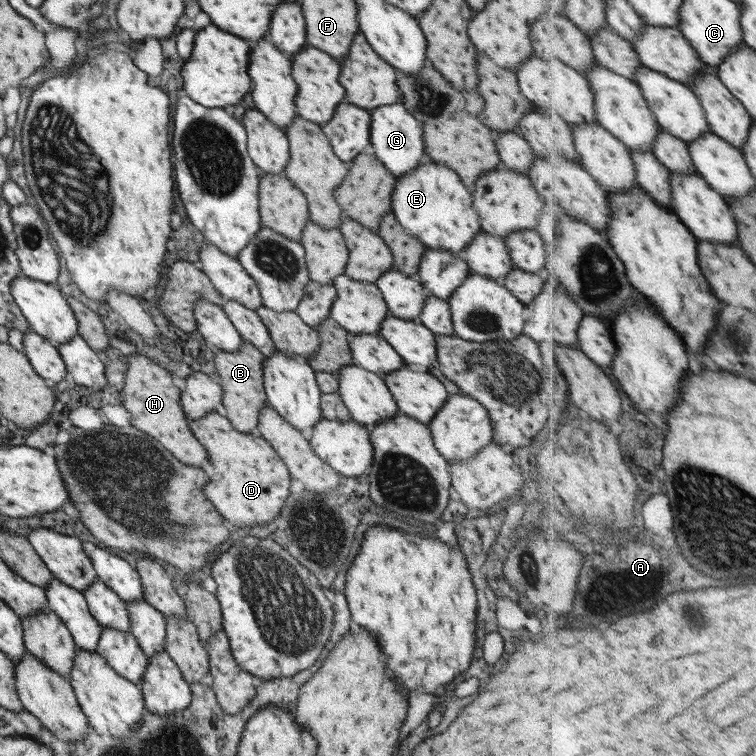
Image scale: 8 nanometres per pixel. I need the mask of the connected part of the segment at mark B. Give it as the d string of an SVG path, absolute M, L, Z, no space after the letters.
M242 342L238 352L227 353L219 350L213 351L213 364L217 370L214 378L219 383L223 394L221 403L227 414L225 418L237 431L249 433L256 428L260 411L267 406L265 391L263 391L262 363L266 360L259 350L251 344Z

